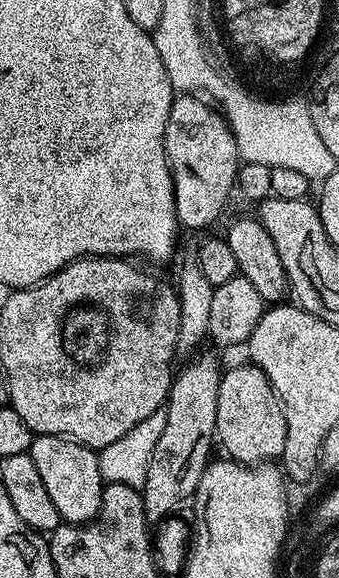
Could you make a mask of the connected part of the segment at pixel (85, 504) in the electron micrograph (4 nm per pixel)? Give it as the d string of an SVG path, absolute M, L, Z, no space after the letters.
M39 434L32 440L29 456L32 464L36 464L36 472L40 472L44 489L52 504L56 504L56 512L63 523L81 526L98 515L104 483L95 451L73 438L63 438L61 434Z

